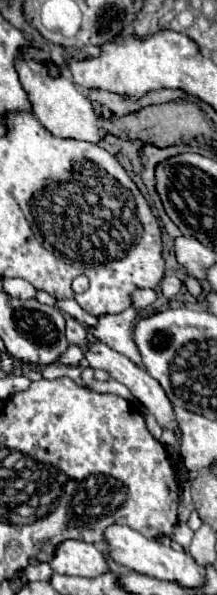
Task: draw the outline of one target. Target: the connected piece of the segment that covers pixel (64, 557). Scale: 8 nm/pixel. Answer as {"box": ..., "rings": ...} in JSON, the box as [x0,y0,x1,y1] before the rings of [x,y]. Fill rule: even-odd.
{"box":[49,540,109,578],"rings":[[[63,540],[49,564],[59,574],[85,578],[93,578],[109,570],[105,556],[95,548],[95,544],[83,540]]]}

